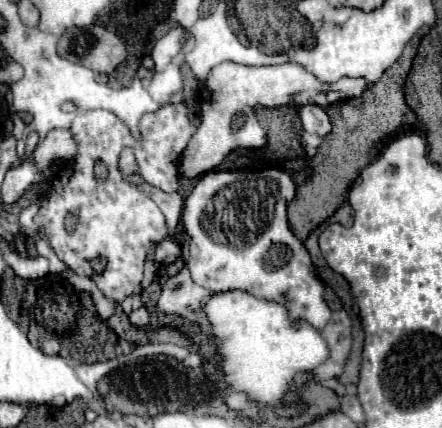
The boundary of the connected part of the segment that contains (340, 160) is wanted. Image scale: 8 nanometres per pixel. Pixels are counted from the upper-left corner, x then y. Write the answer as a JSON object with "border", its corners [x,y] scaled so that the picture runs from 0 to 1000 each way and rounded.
{"border":[[[937,86],[919,105],[905,138],[864,175],[860,189],[842,194],[824,213],[824,222],[805,231],[783,231],[738,255],[751,278],[751,306],[733,320],[729,339],[719,343],[719,357],[706,371],[706,414],[674,437],[670,460],[652,474],[652,516],[679,563],[692,563],[697,544],[706,544],[724,521],[751,507],[760,488],[778,474],[778,456],[792,446],[801,418],[833,386],[837,343],[864,320],[905,301],[910,292],[932,292],[941,283],[941,269],[923,255],[910,213],[932,138],[941,129],[941,110],[946,86]]]}

